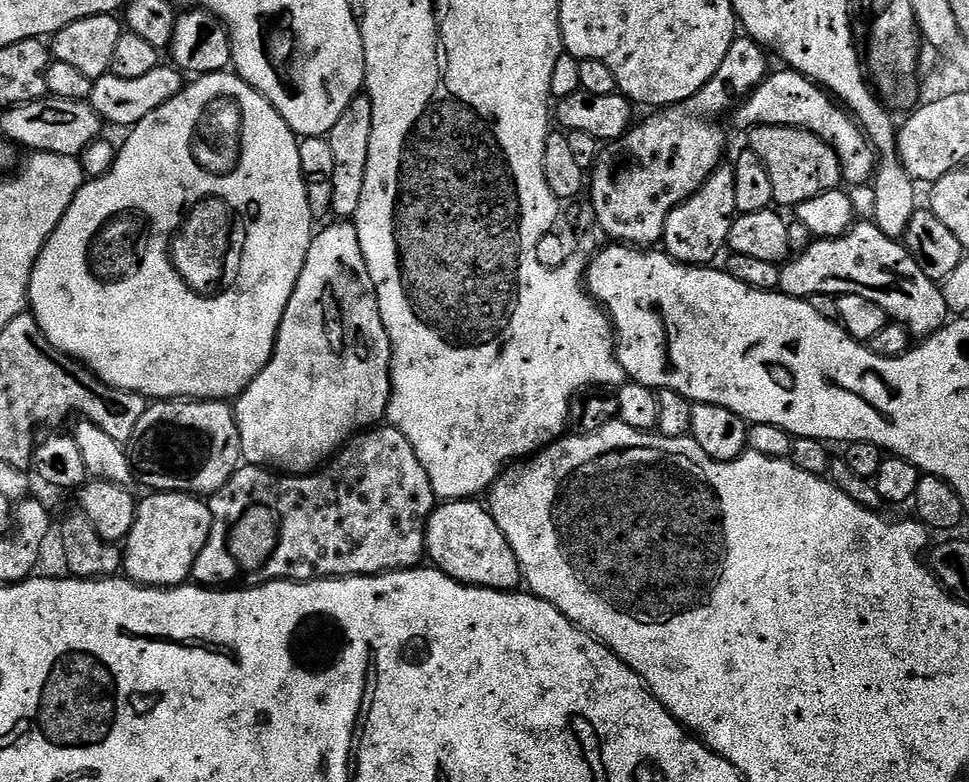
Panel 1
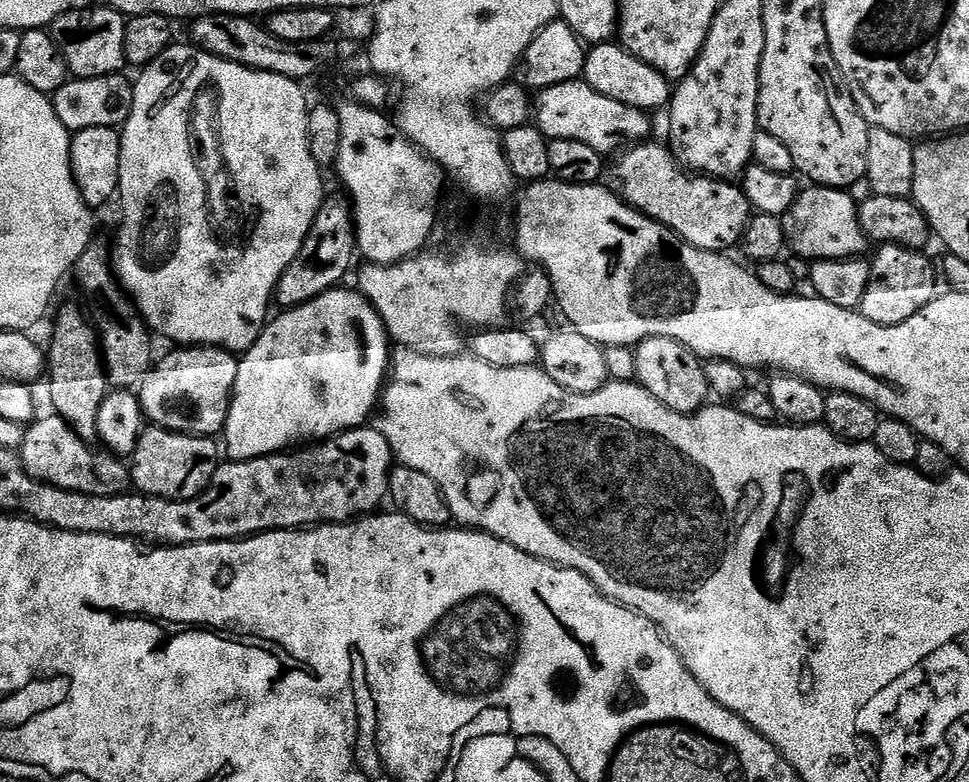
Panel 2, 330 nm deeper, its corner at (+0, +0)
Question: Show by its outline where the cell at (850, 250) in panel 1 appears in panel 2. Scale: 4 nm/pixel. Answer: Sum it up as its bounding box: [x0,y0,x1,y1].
[782,186,870,262]

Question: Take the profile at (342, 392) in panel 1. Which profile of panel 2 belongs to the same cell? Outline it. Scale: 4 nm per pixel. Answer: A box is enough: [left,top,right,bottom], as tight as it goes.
[222,286,390,461]

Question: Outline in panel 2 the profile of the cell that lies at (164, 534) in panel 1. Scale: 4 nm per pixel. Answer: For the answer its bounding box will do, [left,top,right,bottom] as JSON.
[130,426,222,500]

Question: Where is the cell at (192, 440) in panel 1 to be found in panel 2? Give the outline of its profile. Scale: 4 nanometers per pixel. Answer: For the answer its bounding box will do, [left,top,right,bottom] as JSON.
[138,346,239,437]

